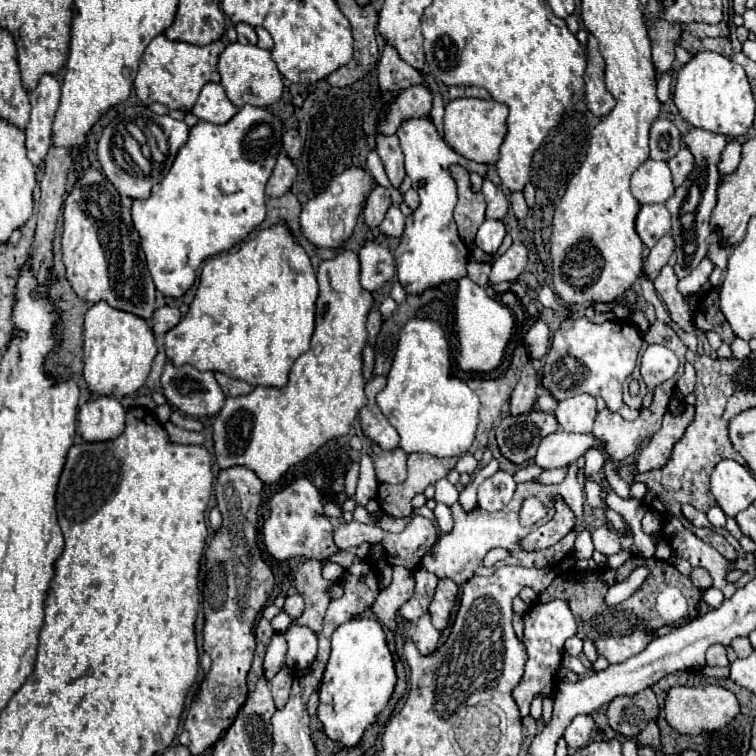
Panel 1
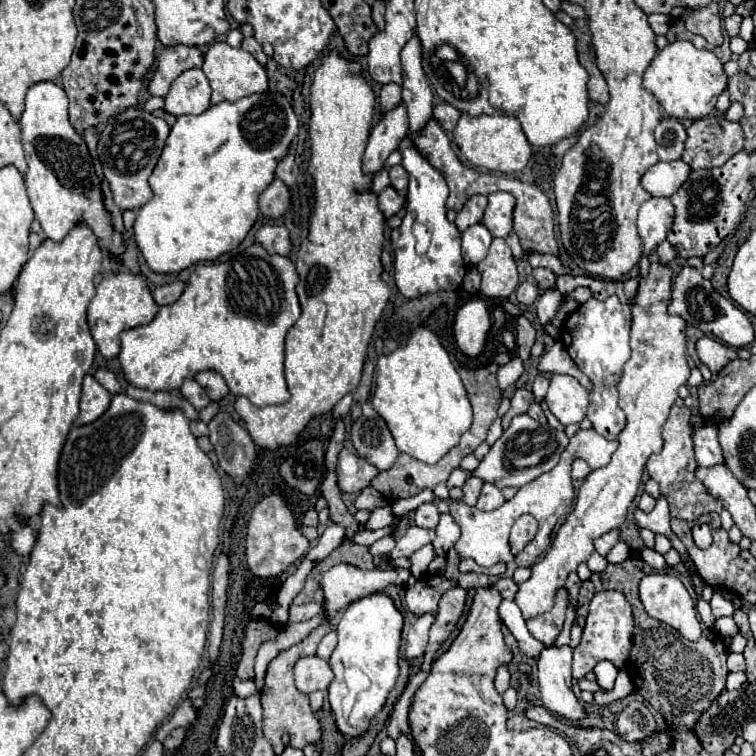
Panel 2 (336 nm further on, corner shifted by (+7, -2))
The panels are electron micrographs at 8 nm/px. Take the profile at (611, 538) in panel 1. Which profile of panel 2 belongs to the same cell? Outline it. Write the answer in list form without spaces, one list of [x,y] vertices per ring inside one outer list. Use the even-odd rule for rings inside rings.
[[[616,527],[616,529],[604,533],[602,537],[598,537],[596,543],[594,543],[594,547],[596,547],[596,551],[598,551],[600,555],[606,555],[618,541],[620,541],[620,527]]]

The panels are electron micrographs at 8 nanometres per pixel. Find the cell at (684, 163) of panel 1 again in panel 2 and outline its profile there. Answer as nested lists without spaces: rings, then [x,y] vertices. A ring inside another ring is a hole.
[[[708,115],[696,119],[688,127],[688,143],[682,159],[696,169],[712,169],[724,165],[744,147],[740,121],[728,121],[724,115]]]

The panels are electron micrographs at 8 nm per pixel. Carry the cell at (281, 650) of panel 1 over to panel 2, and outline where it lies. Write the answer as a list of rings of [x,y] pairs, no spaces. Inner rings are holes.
[[[234,677],[232,687],[234,687],[234,695],[238,695],[238,697],[250,697],[250,695],[256,695],[258,693],[258,689],[252,679],[242,681],[242,679]]]

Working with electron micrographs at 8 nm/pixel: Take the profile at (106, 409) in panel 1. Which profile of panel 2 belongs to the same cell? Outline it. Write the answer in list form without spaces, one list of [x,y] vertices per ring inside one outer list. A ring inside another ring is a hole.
[[[86,375],[82,381],[82,399],[80,399],[80,415],[76,425],[86,425],[96,421],[110,405],[112,395],[92,377]]]

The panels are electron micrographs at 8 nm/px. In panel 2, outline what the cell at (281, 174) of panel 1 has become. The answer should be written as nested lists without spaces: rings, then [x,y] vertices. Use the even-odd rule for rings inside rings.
[[[274,179],[260,195],[260,213],[264,217],[280,219],[288,209],[288,205],[290,205],[290,193],[280,179]]]

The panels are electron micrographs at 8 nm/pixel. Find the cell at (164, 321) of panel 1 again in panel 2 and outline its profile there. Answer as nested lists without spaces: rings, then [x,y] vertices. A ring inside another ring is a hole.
[[[174,281],[174,283],[166,283],[166,285],[160,285],[160,287],[154,287],[154,299],[158,305],[170,305],[174,303],[182,291],[184,291],[184,283],[182,281]]]

